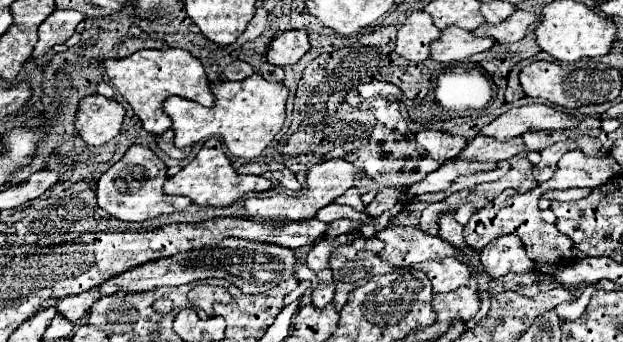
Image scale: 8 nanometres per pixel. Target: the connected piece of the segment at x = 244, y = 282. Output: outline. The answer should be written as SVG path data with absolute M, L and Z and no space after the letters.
M224 239L224 245L228 247L202 247L198 251L184 251L180 255L172 255L168 259L156 259L152 263L144 263L144 267L134 267L132 271L124 271L124 275L116 275L108 279L108 283L102 283L96 287L96 291L86 291L80 295L70 295L68 299L56 303L56 309L60 315L64 315L70 321L82 319L92 305L106 297L114 295L118 291L130 291L130 293L140 293L140 291L152 291L162 285L188 285L200 279L208 277L222 277L234 283L236 287L242 289L242 293L264 293L276 287L278 283L294 277L294 251L272 245L272 243L256 243L248 239Z

